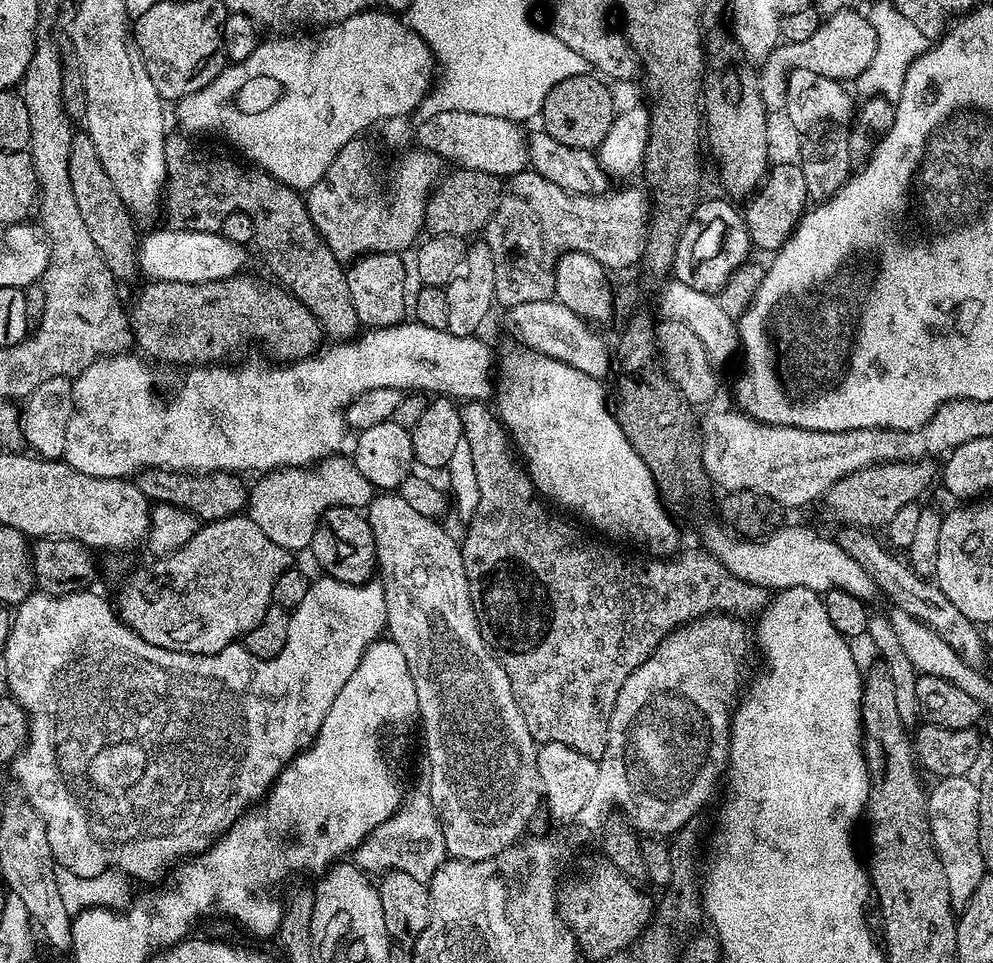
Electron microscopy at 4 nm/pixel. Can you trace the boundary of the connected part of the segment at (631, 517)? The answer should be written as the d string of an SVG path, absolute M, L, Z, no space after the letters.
M515 346L504 357L498 360L498 387L494 392L495 411L498 413L501 424L508 430L508 435L519 455L522 457L523 467L527 468L528 475L532 478L532 483L536 486L536 491L545 501L553 500L556 504L561 504L564 508L569 508L576 516L581 516L588 524L593 524L596 528L601 528L608 536L613 536L616 540L633 540L656 558L668 558L681 547L680 532L676 529L674 521L668 517L669 509L666 507L655 480L650 474L648 467L642 458L630 446L630 442L622 434L622 428L618 426L613 409L604 401L604 384L595 380L590 374L582 374L582 370L574 370L574 366L563 364L561 360L550 358L546 354L533 351L527 346Z

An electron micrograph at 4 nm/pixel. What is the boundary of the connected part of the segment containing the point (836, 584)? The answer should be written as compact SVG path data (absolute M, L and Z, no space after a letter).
M715 523L708 524L704 528L703 551L718 558L718 562L722 562L722 566L726 566L726 570L730 570L730 574L734 574L734 578L738 578L742 582L750 582L754 586L762 586L769 590L793 588L794 586L802 586L806 590L814 590L821 594L832 588L846 590L846 594L854 594L854 598L865 602L871 601L871 596L877 595L876 584L870 578L870 574L866 574L866 570L862 570L862 566L858 566L858 562L854 562L854 558L850 558L850 554L846 554L846 550L841 544L833 539L832 541L826 540L812 528L778 529L779 527L777 527L775 530L769 531L763 538L752 538L745 542L741 537L729 531L723 523Z

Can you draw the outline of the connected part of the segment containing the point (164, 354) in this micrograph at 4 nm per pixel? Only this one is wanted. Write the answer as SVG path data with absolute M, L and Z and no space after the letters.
M233 278L206 284L165 280L145 283L145 288L137 294L136 301L128 308L128 321L132 327L135 347L140 347L139 351L145 357L153 356L148 357L153 361L161 360L164 364L184 364L183 366L212 366L217 362L227 361L224 359L234 355L243 346L244 340L261 344L272 355L269 357L276 362L305 360L321 347L322 329L308 307L283 287L263 288L252 280L244 279Z

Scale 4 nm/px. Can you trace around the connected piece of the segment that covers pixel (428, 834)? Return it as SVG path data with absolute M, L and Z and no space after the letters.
M427 796L421 800L422 814L416 803L405 801L390 819L371 832L352 854L353 863L357 868L372 876L398 871L424 883L431 881L434 873L447 861L448 855L440 820L433 810L432 800Z

